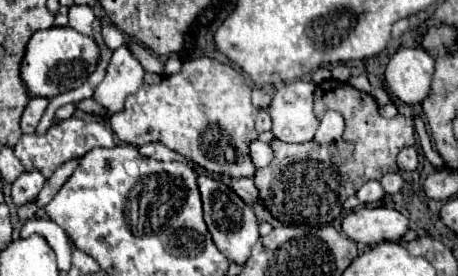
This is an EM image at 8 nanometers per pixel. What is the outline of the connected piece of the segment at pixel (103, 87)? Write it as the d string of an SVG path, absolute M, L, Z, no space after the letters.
M126 45L114 51L112 61L108 65L108 73L104 81L96 87L94 99L108 109L108 117L112 113L122 111L128 95L134 95L144 79L144 67L130 53Z

